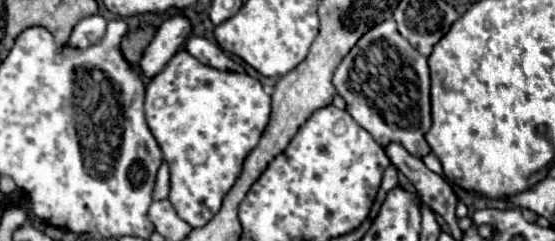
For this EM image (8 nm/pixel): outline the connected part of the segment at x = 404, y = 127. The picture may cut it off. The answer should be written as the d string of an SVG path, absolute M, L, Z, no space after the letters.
M385 20L361 36L333 76L337 94L345 98L347 112L359 126L363 126L381 146L387 146L387 142L399 142L417 158L431 152L425 142L425 132L431 128L429 68L425 64L427 58L409 46L395 22Z

